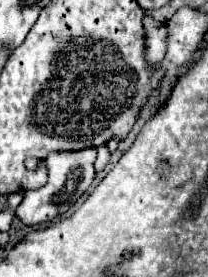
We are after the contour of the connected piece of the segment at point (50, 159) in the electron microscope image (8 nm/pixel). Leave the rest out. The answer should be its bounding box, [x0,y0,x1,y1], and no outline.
[17,146,97,226]

